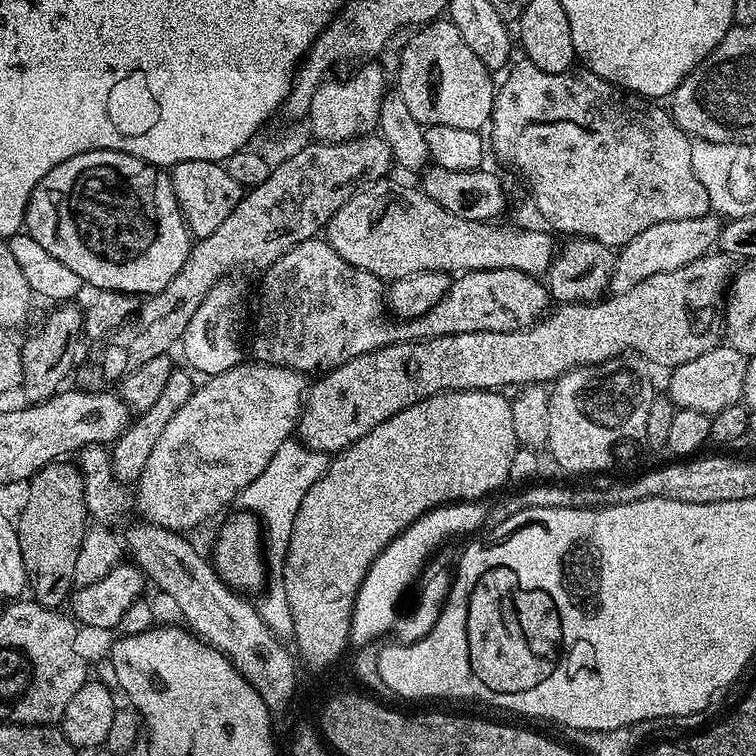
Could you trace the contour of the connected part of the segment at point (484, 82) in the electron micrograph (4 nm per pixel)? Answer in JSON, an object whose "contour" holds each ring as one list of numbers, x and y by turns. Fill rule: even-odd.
{"contour":[[447,18,433,20,425,24,404,44,400,52,400,69,396,72,398,91,406,98,406,107,410,114,418,118,422,125,437,124,438,126,458,126,461,130,480,132,489,127,492,118,492,103,496,97,496,88,492,84,493,73,466,46,462,34,458,34,458,26,454,26]]}

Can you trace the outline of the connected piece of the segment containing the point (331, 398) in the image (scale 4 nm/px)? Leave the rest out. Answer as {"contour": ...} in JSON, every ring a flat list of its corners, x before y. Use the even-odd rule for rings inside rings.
{"contour":[[705,254,686,266,678,266,678,270,642,278,638,286,609,295,599,302,561,303,557,312,549,311,528,328,519,328,513,332,459,332,429,340,406,340,402,344,391,344,350,358,345,364,325,371,319,377,321,380,313,388,311,385,307,389,304,407,300,409,298,439,315,452,343,452,358,442,358,438,370,434,374,426,431,396,453,390,500,390,503,384,547,385,575,368,623,357,627,348,637,352,632,353,637,357,645,356,640,358,649,365,661,364,665,370,674,369,679,364,698,358,698,354,706,354,712,348,721,347,722,297,729,291,734,276,732,264,734,260,731,256]]}

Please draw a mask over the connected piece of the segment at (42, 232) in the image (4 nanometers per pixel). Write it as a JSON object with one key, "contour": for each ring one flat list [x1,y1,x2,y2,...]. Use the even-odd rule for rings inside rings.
{"contour":[[114,150,83,152,74,158,66,158,66,162,54,166,54,170,50,170,50,174,46,174,46,178,38,181,30,194,24,215,24,228,28,236,34,238,34,242,38,242,38,246,42,246,42,250,54,254,54,258,58,258,58,262,62,262,69,270,74,270,74,274,78,274,78,278,82,278,89,289,92,287,92,290,106,292,131,292,137,298,153,296,154,293,161,292,165,286,169,285,170,280,182,270,194,243,192,231,188,229,182,210,178,206,171,175,157,165,148,164,145,160,139,160,125,152,115,152]]}

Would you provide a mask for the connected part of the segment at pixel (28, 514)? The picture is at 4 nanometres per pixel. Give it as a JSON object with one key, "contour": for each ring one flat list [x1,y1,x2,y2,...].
{"contour":[[53,462,40,468,27,483,26,507,16,520,29,591,37,604,59,609,73,589,75,559,90,526,83,473,77,465]]}

